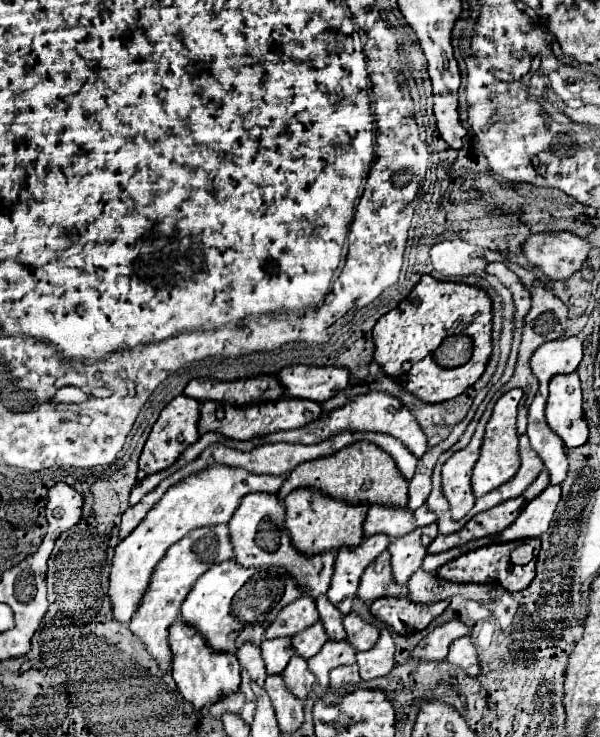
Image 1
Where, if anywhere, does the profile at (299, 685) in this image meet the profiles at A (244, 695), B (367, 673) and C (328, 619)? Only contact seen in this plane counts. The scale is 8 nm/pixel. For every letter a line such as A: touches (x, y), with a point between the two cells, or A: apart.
A: apart
B: apart
C: apart

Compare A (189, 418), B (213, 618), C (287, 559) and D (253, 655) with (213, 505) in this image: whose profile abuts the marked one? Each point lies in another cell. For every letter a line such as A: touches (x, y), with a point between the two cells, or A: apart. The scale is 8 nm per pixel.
A: apart
B: apart
C: touches (245, 495)
D: apart

